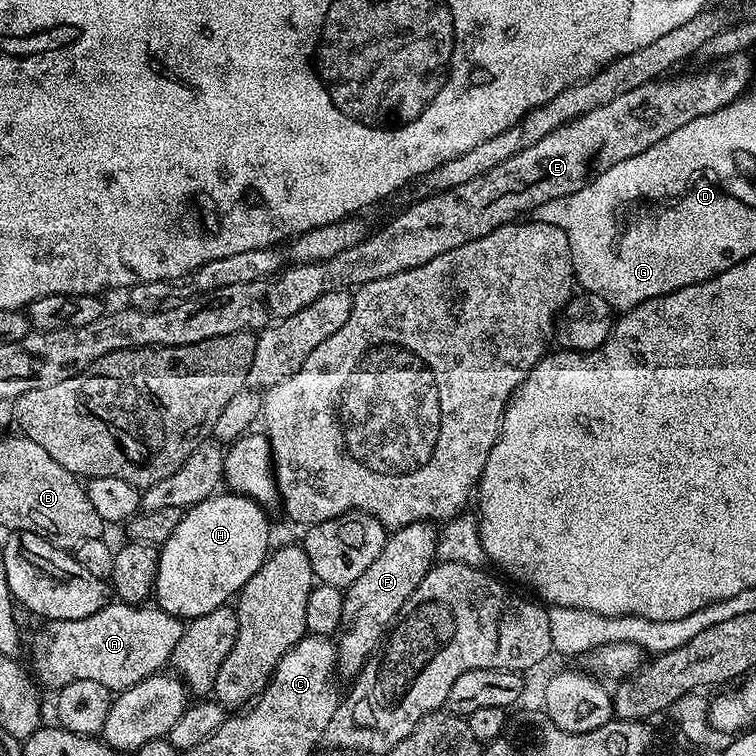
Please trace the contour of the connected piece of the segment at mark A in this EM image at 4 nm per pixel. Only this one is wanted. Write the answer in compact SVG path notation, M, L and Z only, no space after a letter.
M109 602L98 614L90 614L90 618L47 621L32 640L31 671L35 679L51 690L79 680L102 682L107 688L123 690L147 676L157 675L163 669L160 667L171 661L174 646L178 646L178 638L184 633L185 621L158 606L148 607Z

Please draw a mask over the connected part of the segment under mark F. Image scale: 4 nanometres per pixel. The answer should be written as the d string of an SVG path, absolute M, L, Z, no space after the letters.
M431 523L411 524L397 528L382 546L382 554L374 558L374 563L362 573L362 578L343 589L342 627L338 633L336 666L339 675L347 678L359 676L369 656L381 647L396 615L406 606L410 594L418 590L422 578L437 563L436 544L438 532Z

